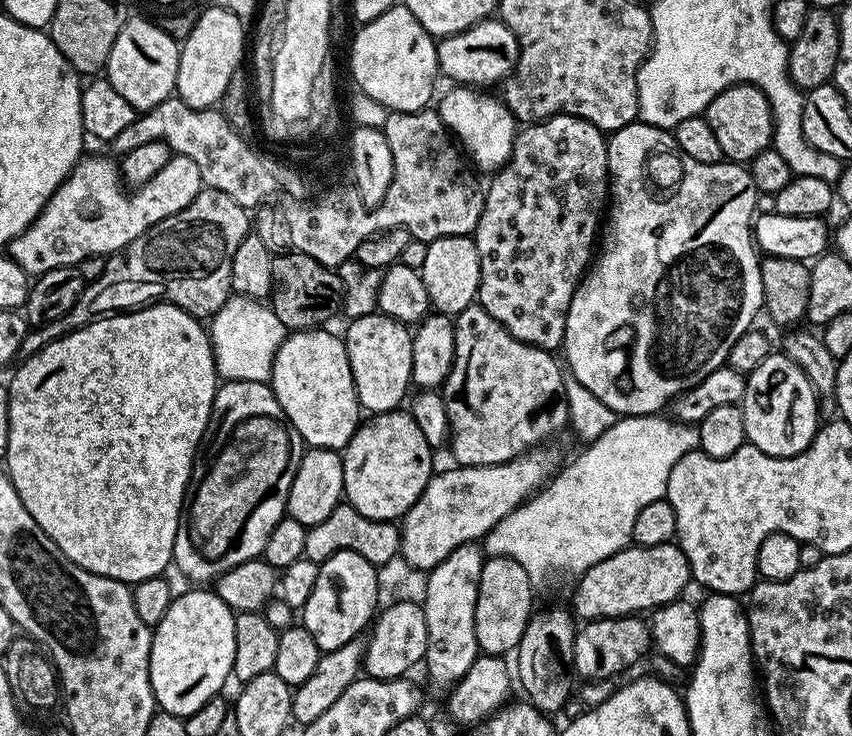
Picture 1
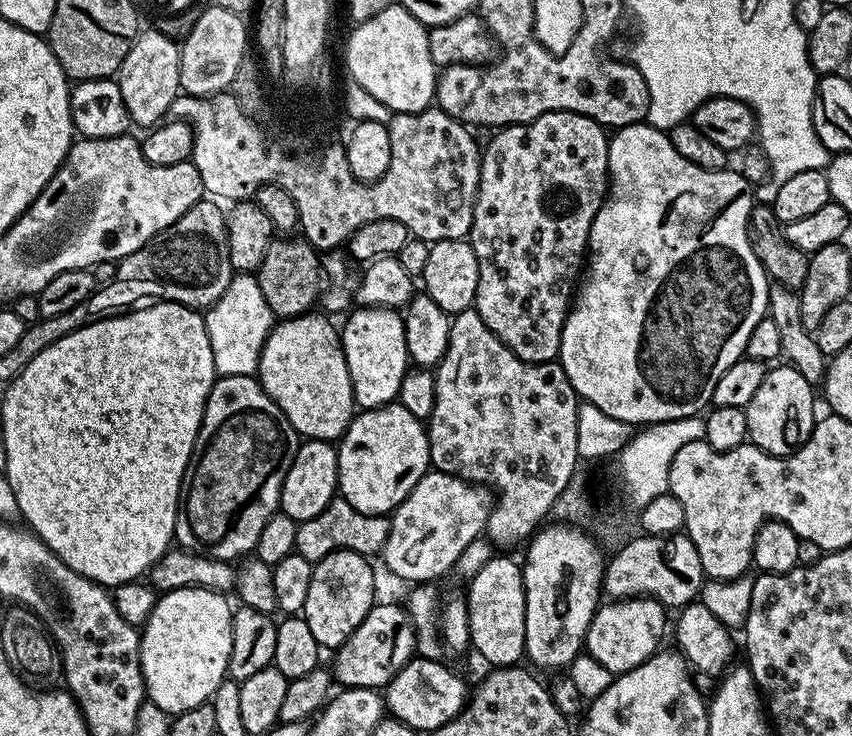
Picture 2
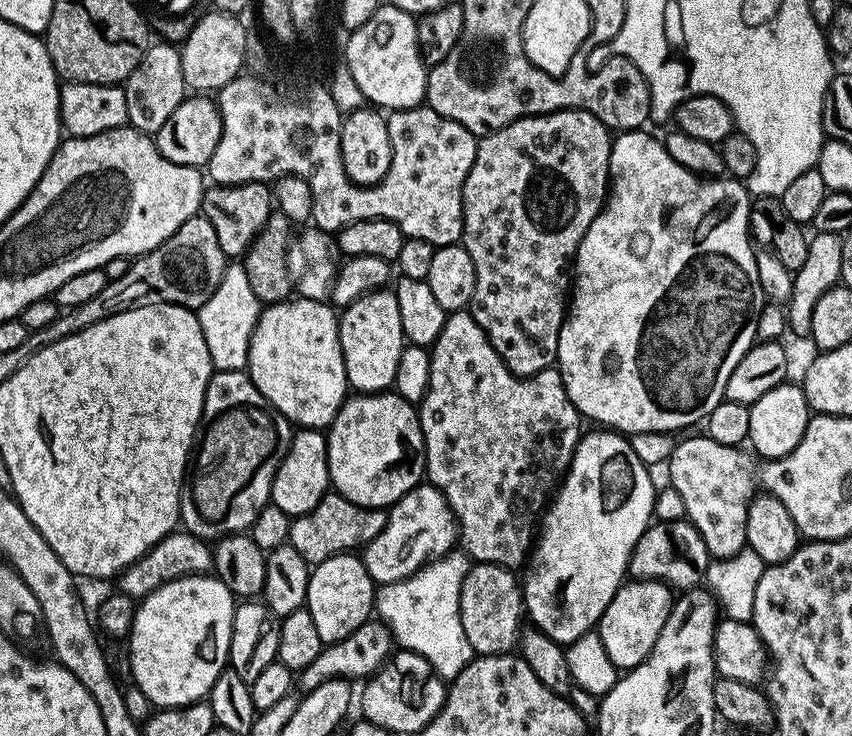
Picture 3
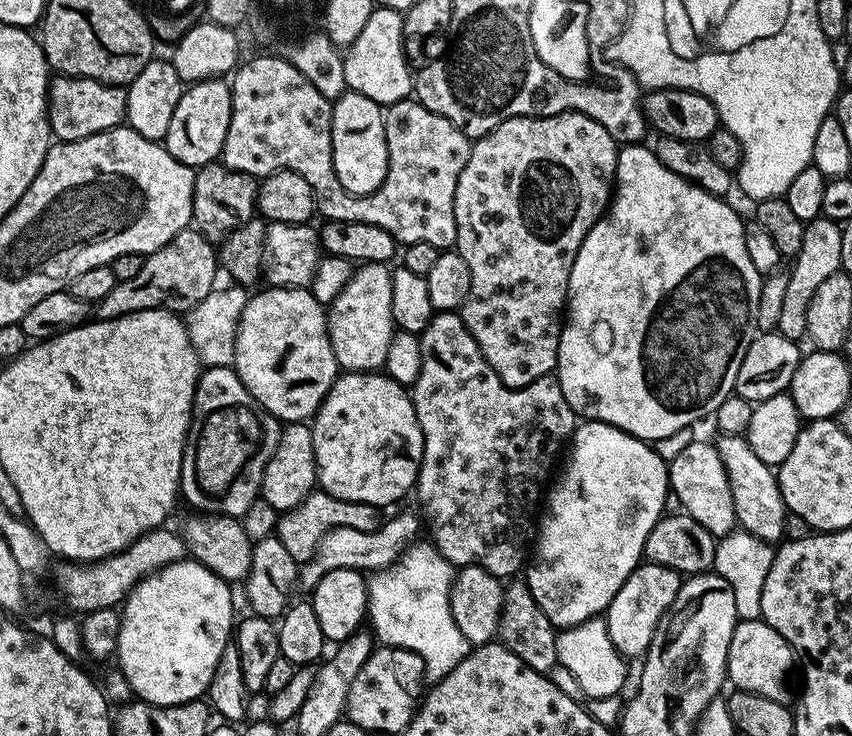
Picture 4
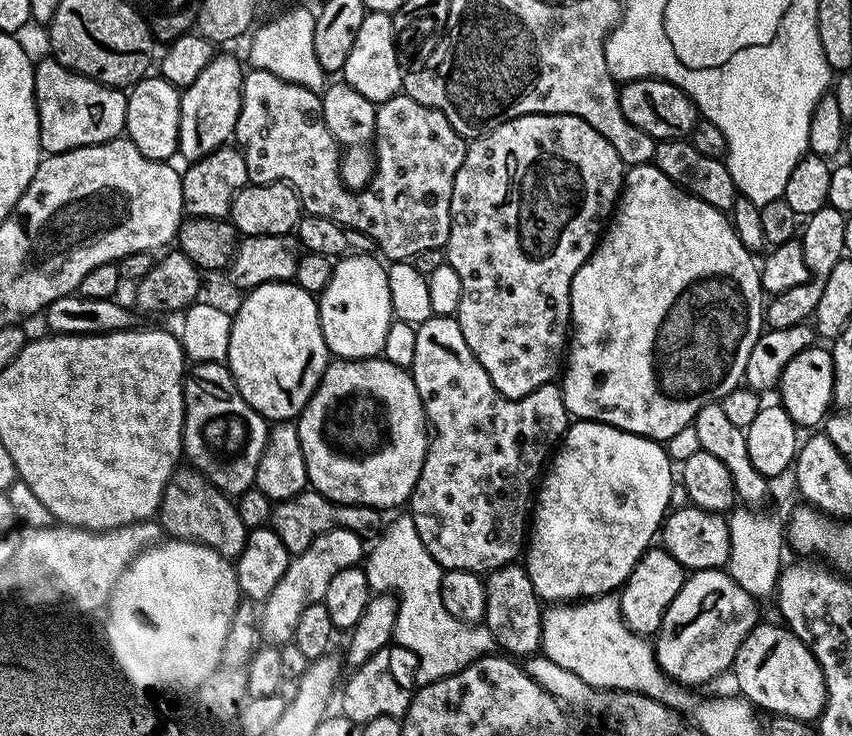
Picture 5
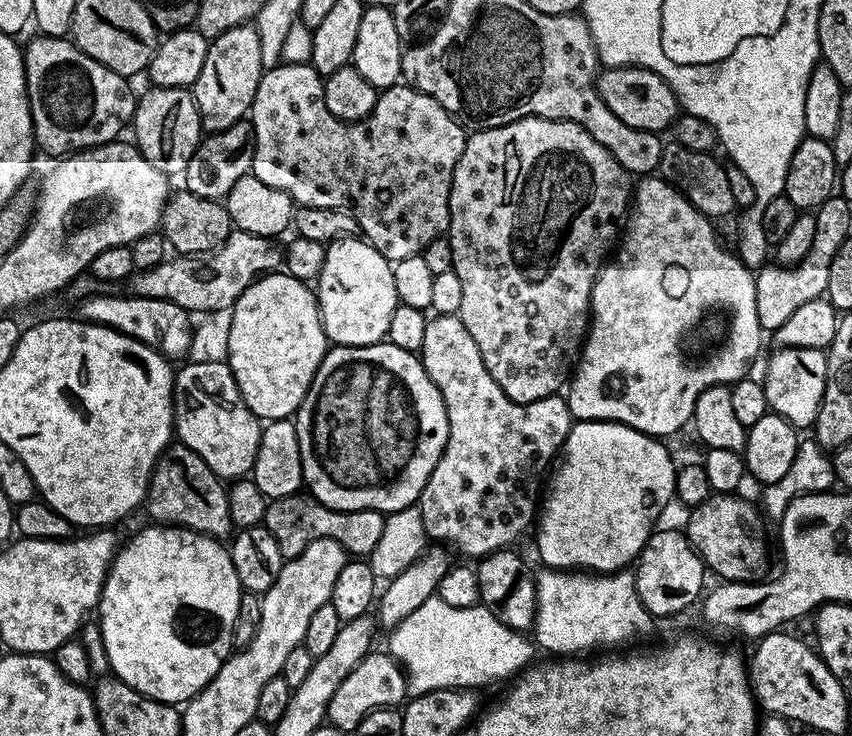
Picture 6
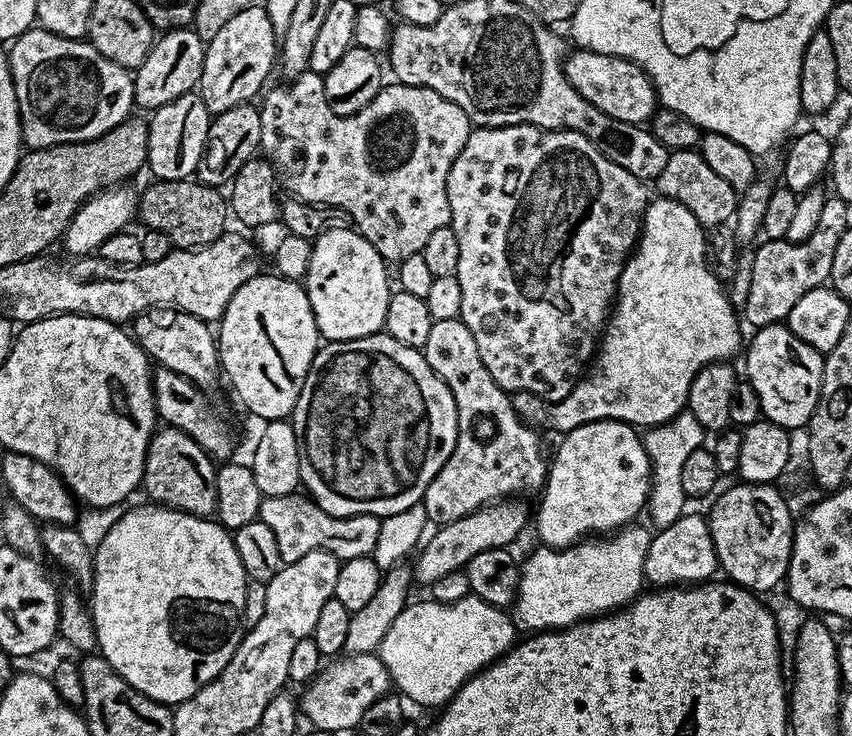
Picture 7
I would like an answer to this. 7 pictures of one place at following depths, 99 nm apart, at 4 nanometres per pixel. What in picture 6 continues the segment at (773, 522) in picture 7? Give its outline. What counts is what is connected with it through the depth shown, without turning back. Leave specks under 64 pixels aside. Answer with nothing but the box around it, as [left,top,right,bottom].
[686,494,768,582]

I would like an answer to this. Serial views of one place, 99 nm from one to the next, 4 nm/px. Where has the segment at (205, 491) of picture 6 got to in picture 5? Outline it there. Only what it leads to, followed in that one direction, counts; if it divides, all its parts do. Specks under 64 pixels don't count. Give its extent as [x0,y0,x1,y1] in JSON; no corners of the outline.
[158,466,250,562]

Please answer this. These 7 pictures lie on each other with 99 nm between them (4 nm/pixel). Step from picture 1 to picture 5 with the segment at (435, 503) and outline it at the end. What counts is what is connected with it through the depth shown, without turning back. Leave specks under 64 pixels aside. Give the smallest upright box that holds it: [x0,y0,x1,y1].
[258,528,365,645]

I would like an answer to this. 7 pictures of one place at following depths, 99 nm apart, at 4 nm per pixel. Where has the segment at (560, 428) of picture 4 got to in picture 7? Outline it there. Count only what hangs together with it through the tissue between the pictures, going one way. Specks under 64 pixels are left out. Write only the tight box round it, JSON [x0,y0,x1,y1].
[422,319,548,526]

